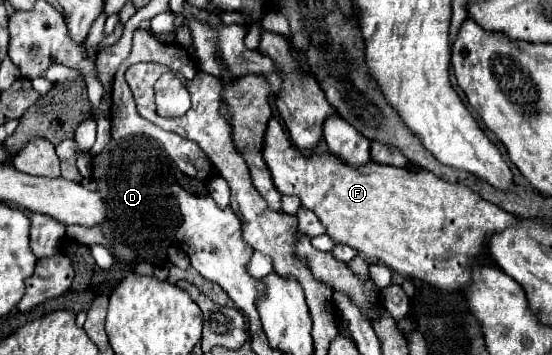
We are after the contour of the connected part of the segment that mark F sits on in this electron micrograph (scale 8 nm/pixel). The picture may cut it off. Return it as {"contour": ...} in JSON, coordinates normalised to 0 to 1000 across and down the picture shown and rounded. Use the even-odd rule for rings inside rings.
{"contour":[[[495,330],[484,352],[476,442],[495,493],[502,538],[513,549],[538,549],[553,589],[571,594],[582,628],[592,639],[592,662],[607,685],[625,685],[650,713],[668,718],[672,730],[694,735],[694,746],[701,746],[708,763],[734,780],[755,780],[766,797],[777,797],[799,820],[842,820],[842,808],[850,808],[850,792],[857,786],[857,741],[861,730],[871,735],[886,668],[937,628],[933,606],[911,594],[889,566],[879,566],[850,527],[832,515],[810,515],[774,476],[683,465],[676,454],[661,470],[636,476],[592,425],[545,431],[538,425],[520,363],[502,330]]]}

